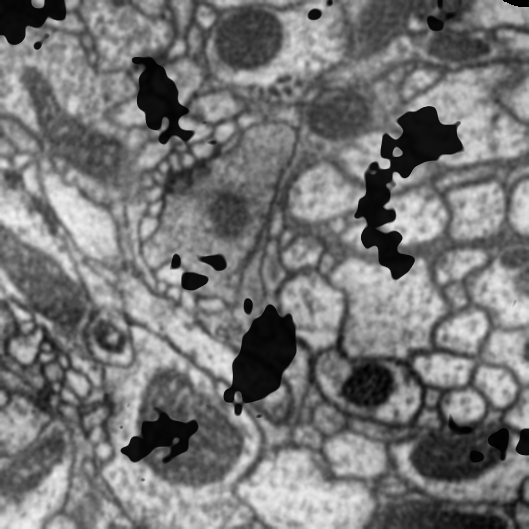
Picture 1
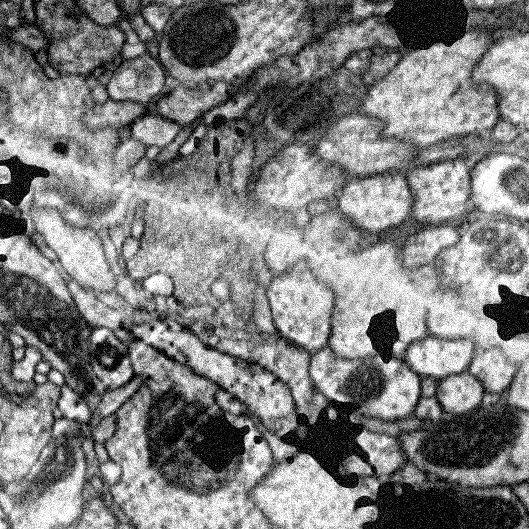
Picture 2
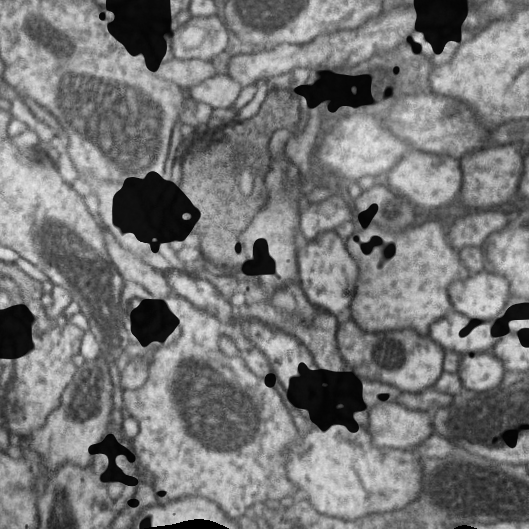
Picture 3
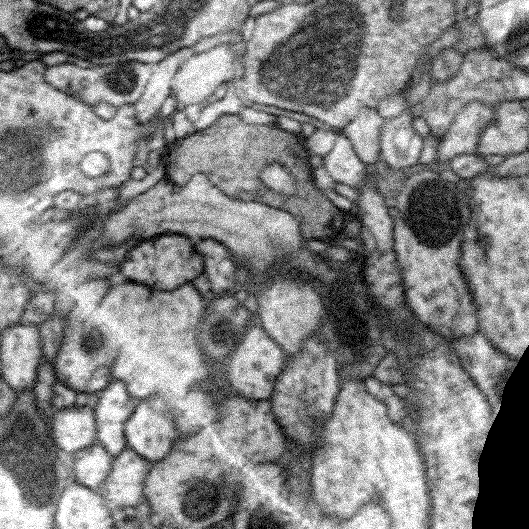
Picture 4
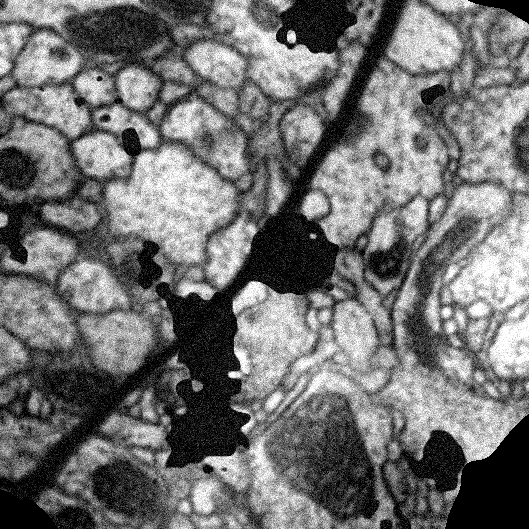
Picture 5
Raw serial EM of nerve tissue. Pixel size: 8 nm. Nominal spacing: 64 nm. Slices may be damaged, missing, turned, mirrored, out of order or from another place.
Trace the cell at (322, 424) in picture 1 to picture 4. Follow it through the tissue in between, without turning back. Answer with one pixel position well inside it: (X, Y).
(50, 334)

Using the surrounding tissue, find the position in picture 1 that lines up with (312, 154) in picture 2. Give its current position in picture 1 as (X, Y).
(349, 164)

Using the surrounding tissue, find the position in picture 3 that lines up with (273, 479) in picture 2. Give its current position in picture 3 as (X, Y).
(289, 441)

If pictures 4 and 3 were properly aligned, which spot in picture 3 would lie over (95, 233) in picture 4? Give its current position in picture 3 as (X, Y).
(295, 338)

